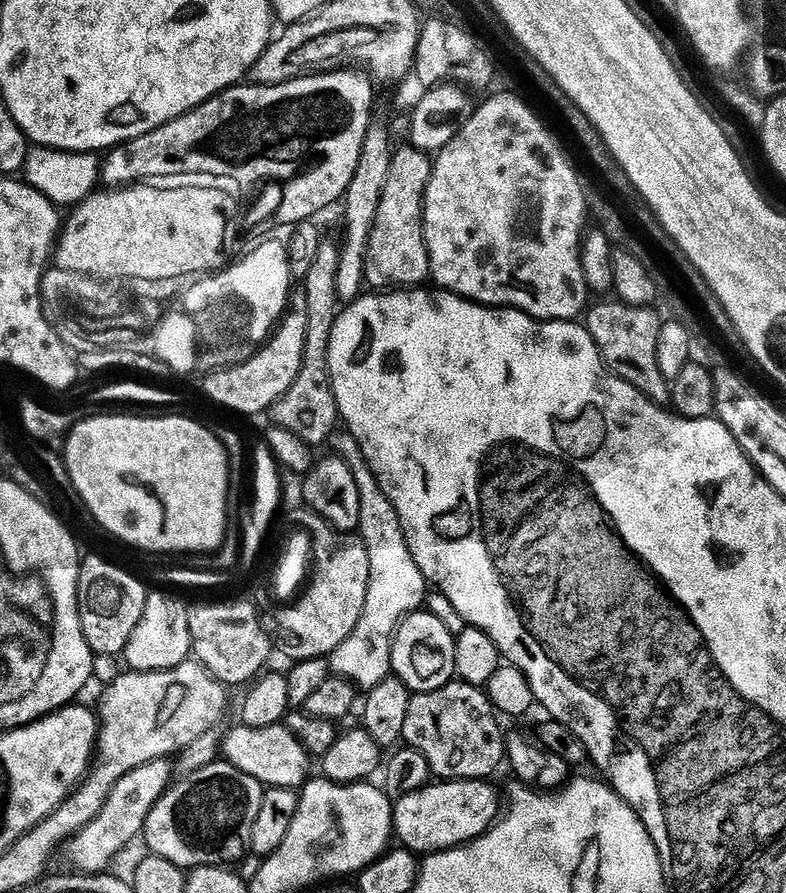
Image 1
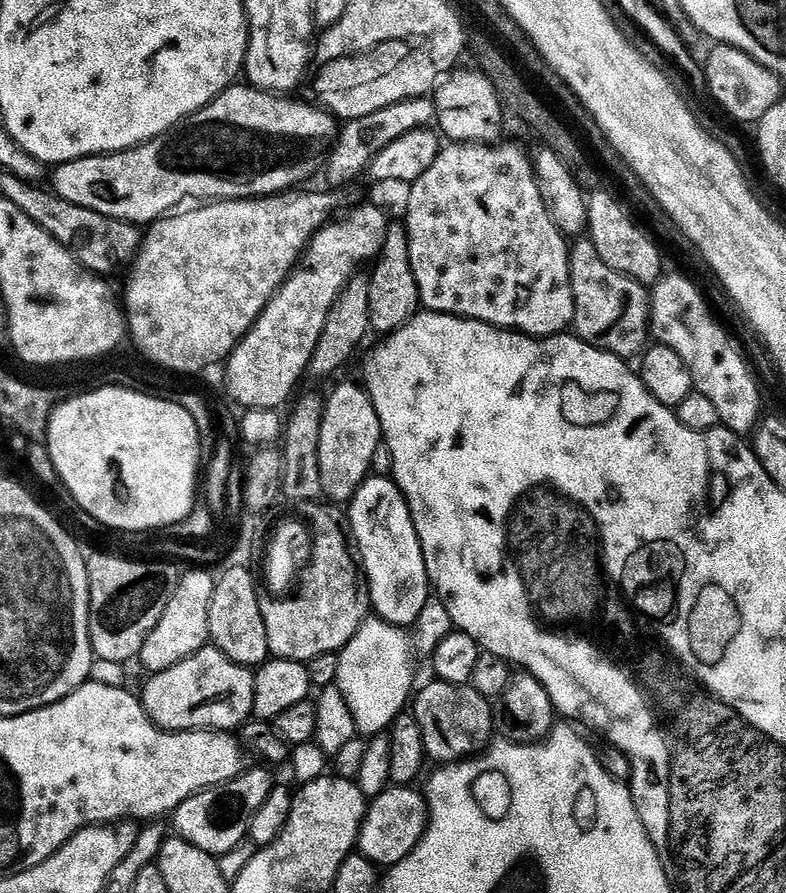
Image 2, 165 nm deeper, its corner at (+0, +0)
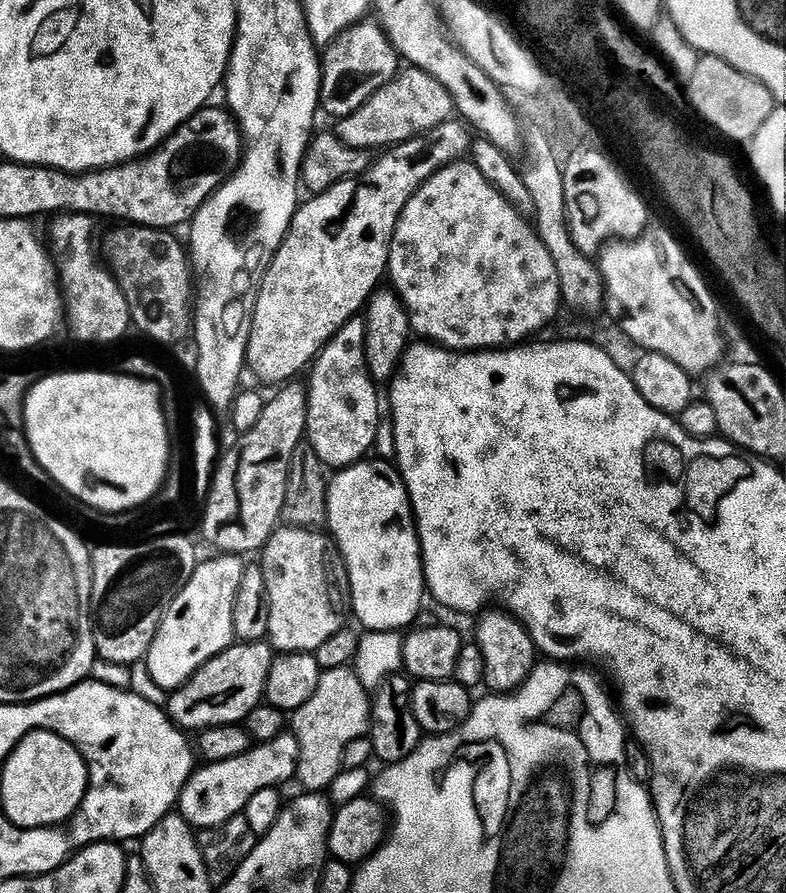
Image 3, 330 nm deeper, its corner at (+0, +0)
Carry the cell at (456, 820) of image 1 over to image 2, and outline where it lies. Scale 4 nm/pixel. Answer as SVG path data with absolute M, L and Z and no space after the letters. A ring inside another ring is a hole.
M392 786L371 801L368 815L360 825L358 848L377 865L391 866L402 862L402 858L409 856L424 837L428 828L428 802L416 790L412 786Z

